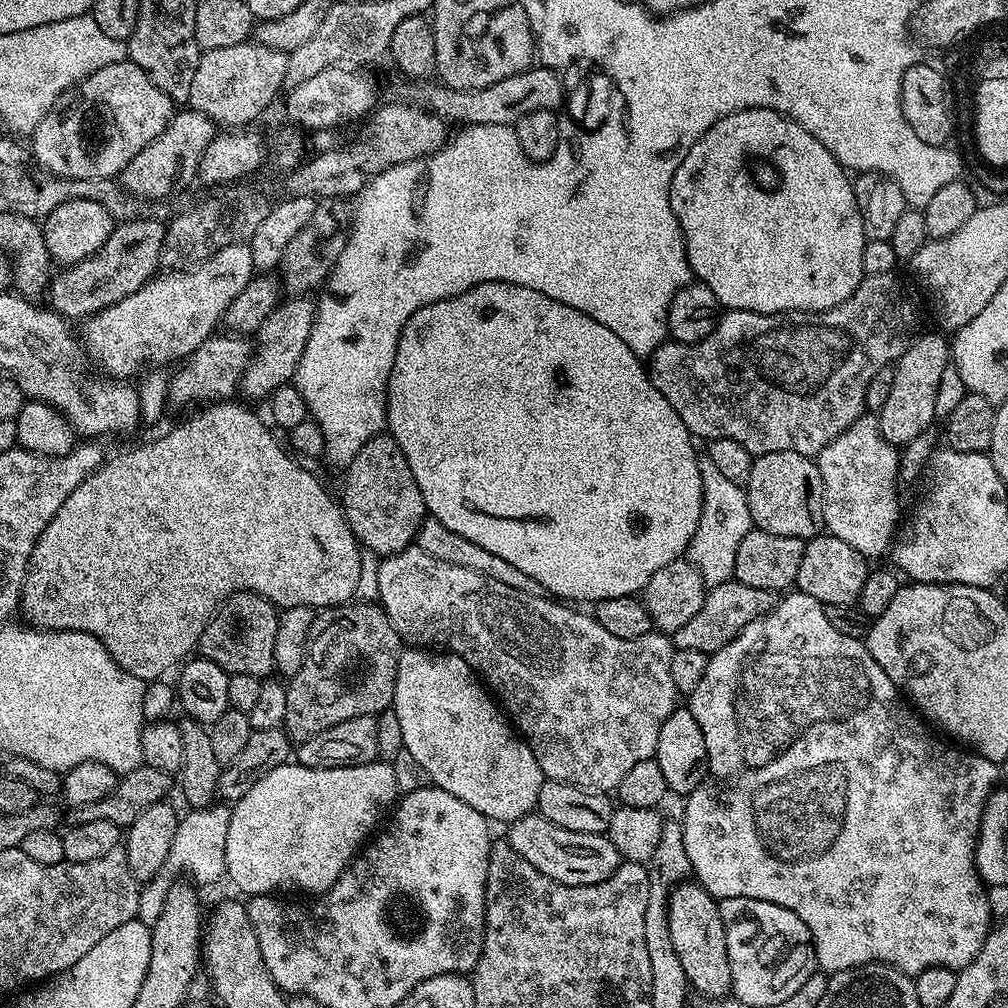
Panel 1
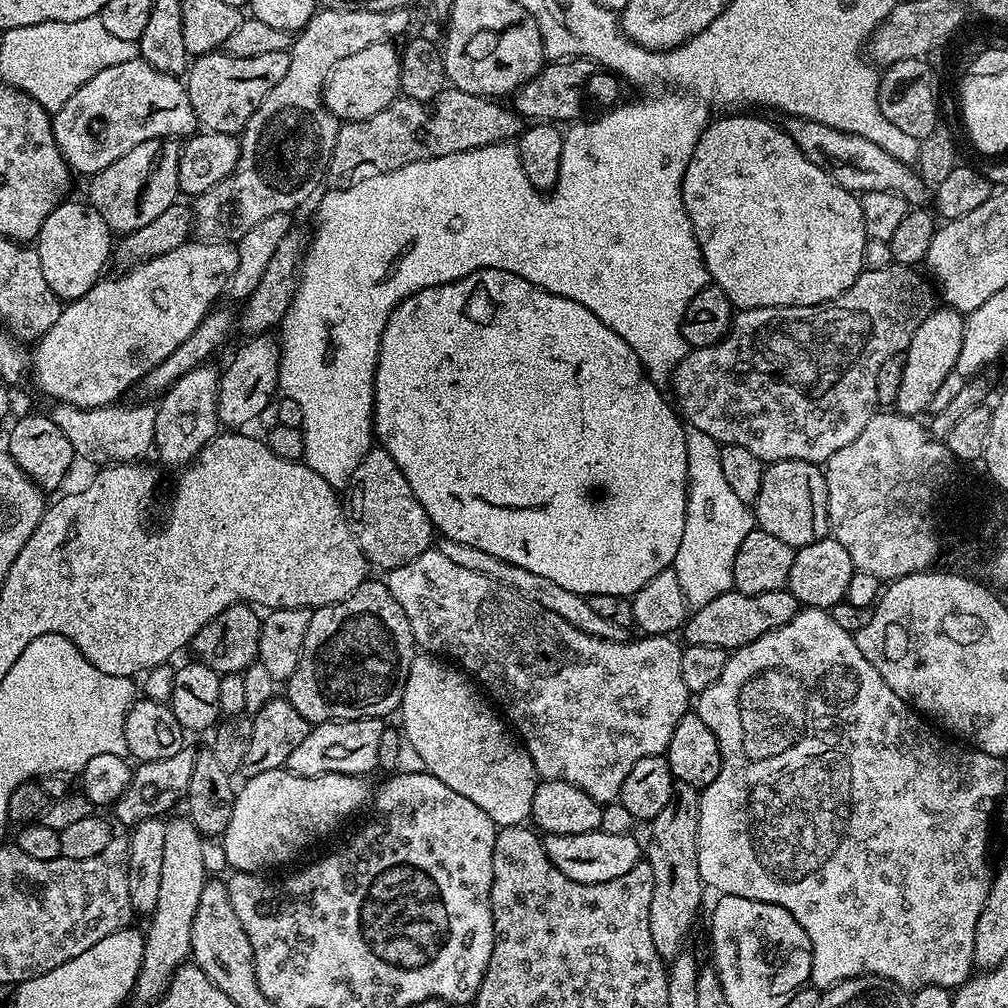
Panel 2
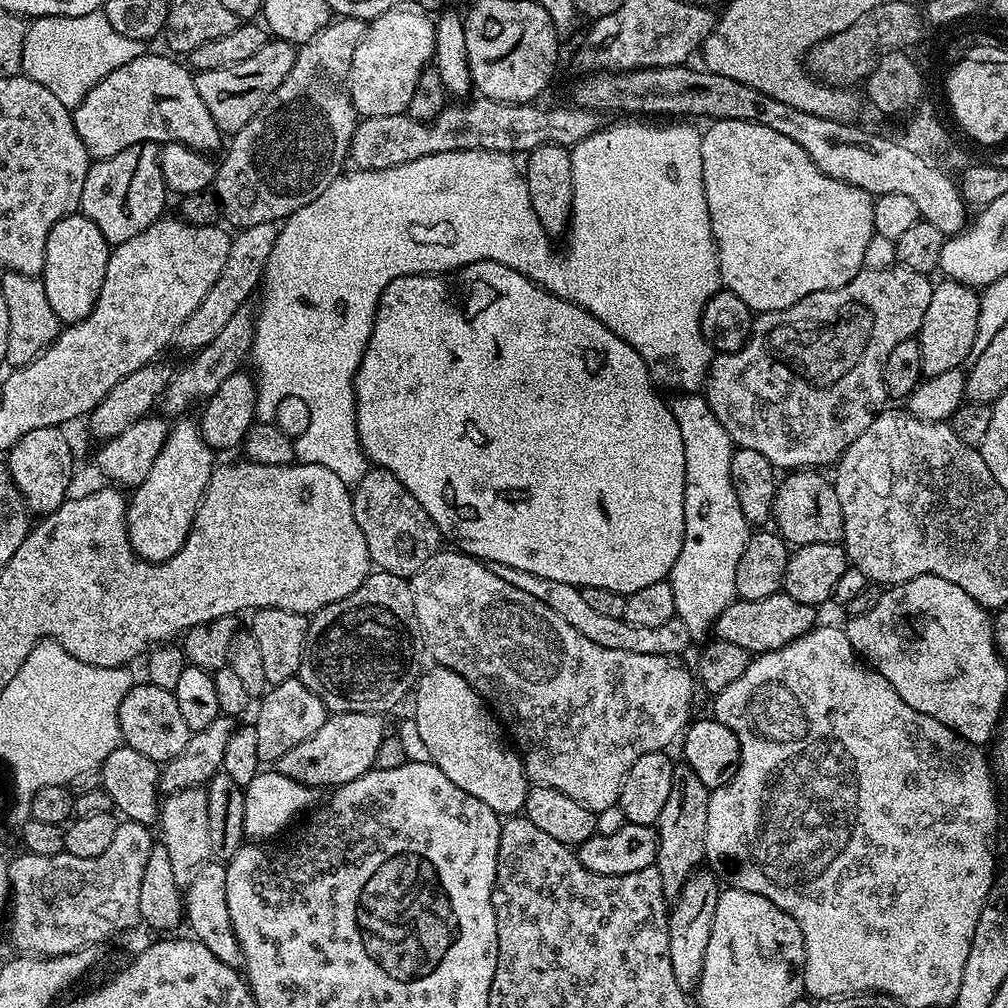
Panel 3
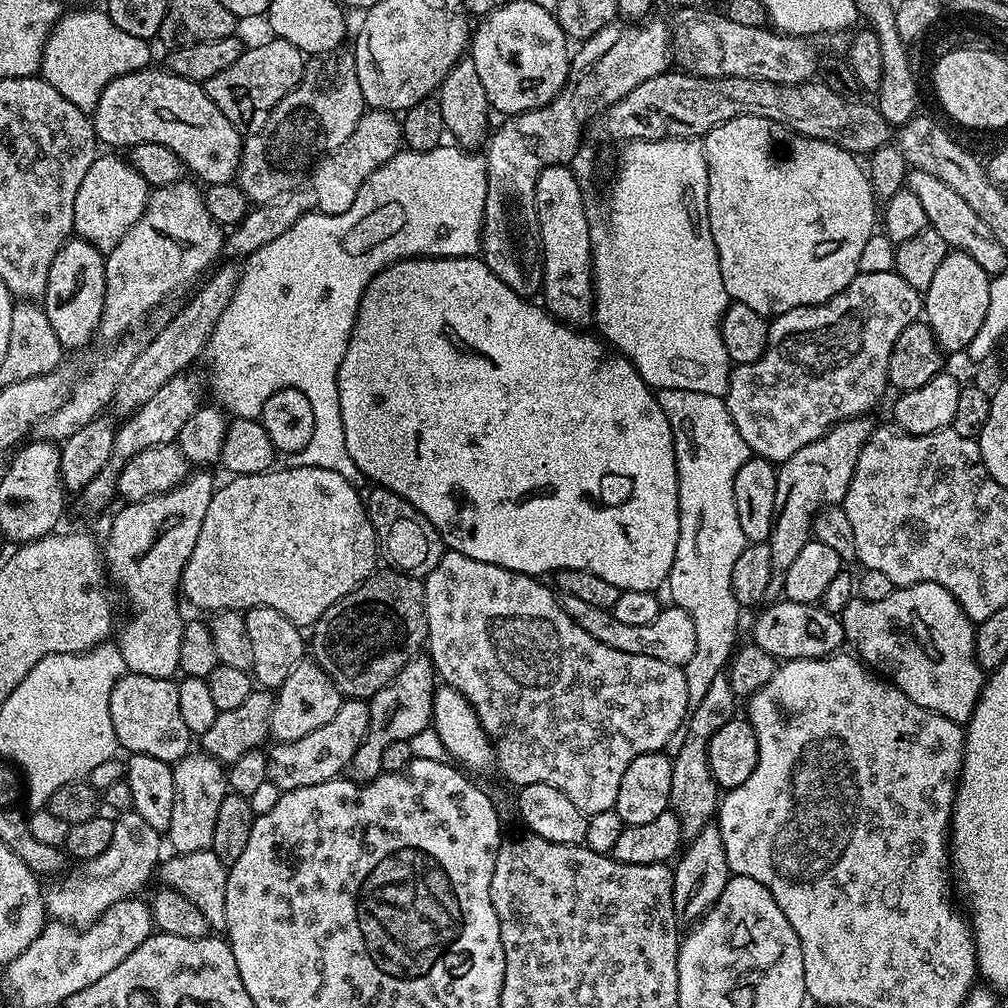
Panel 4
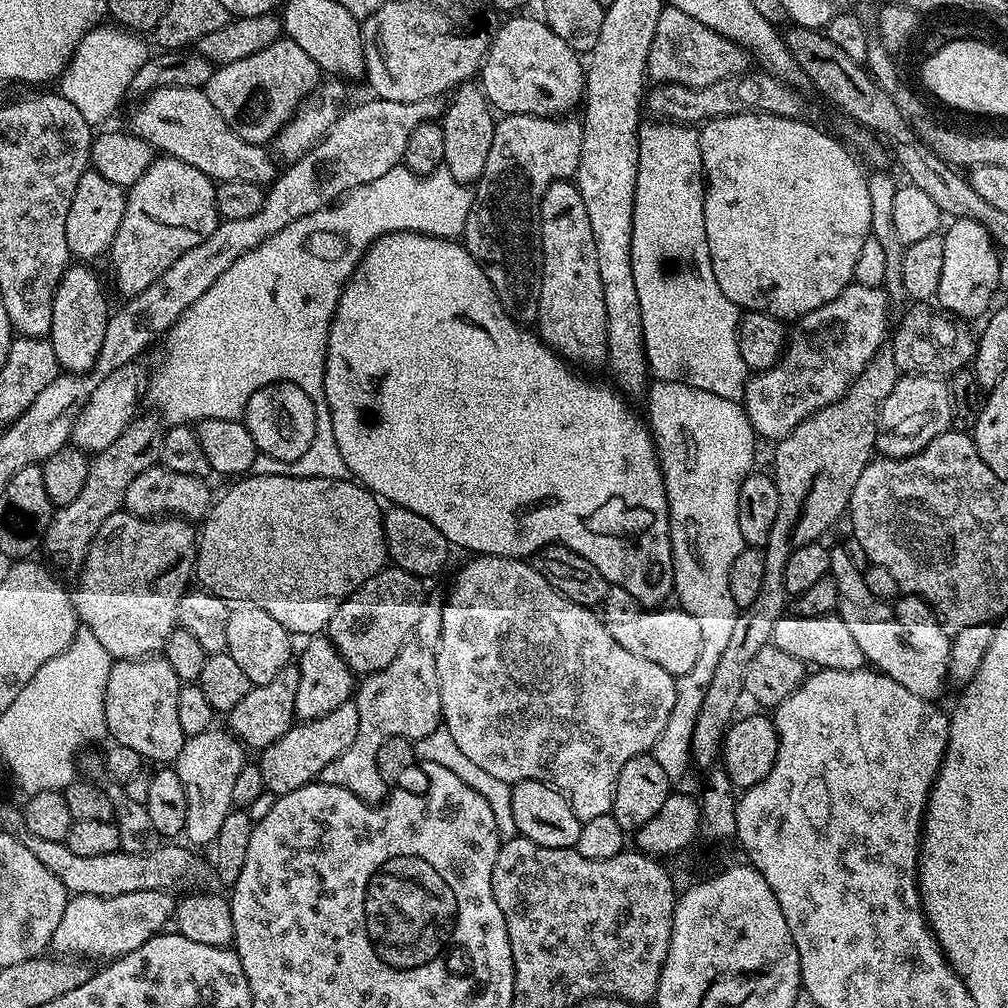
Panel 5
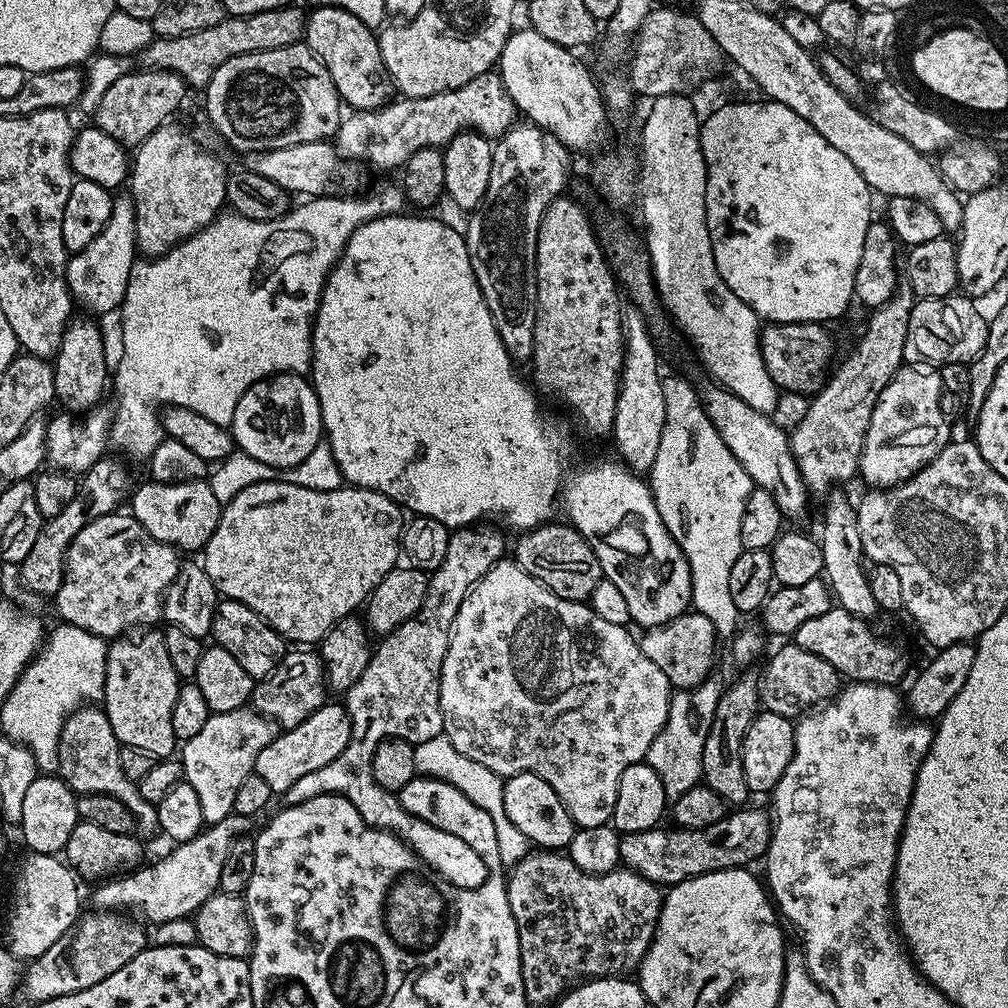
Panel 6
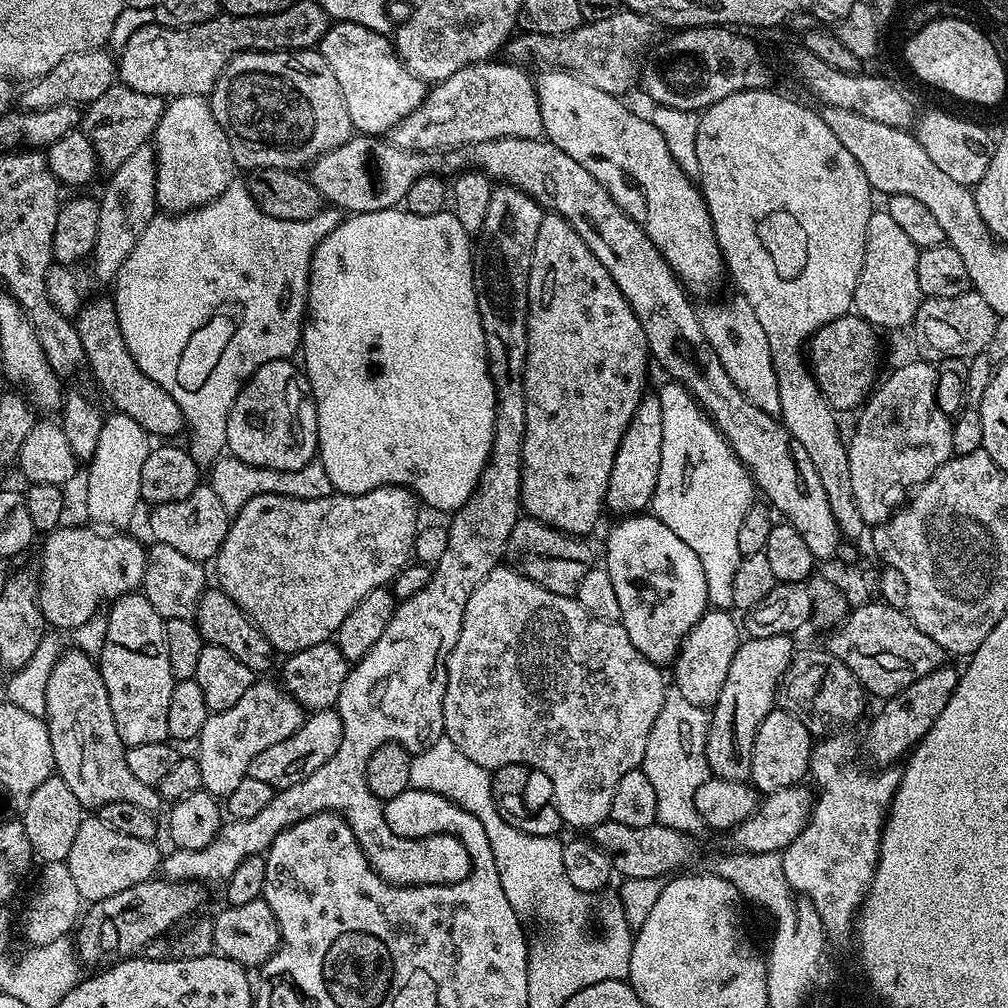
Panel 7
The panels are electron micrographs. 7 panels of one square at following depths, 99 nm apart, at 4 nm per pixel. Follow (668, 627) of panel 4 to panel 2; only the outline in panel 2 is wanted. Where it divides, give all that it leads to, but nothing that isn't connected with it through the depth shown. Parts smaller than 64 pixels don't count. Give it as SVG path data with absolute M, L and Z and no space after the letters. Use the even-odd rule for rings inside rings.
M441 539L438 550L442 554L446 554L446 558L450 558L450 562L463 566L466 570L478 570L478 574L486 574L486 578L494 578L498 582L518 590L526 598L538 602L538 606L546 606L546 610L558 614L558 618L566 618L566 622L570 622L570 626L574 626L594 638L602 638L603 640L629 639L629 629L614 626L614 622L609 622L606 618L598 615L588 605L587 596L574 594L574 590L565 590L564 587L550 582L550 578L542 578L539 574L533 574L531 570L522 570L522 566L514 566L514 562L502 562L502 558L494 558L494 554L486 554L486 550L474 550L474 546L466 546L466 542Z

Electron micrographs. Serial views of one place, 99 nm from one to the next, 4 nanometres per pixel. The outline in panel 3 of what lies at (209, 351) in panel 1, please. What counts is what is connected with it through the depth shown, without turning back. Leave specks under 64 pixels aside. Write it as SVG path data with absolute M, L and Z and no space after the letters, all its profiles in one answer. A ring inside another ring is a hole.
M177 419L169 427L166 442L158 458L154 458L154 466L150 466L150 474L146 474L126 504L130 546L141 560L148 560L151 564L169 560L182 550L206 486L218 464L217 453L202 438L199 423L188 419Z

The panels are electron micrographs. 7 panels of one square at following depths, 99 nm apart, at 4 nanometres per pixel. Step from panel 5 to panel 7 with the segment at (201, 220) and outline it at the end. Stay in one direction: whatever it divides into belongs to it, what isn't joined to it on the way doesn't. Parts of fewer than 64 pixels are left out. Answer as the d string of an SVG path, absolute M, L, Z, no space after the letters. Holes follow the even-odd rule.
M173 96L165 103L164 113L156 127L154 137L156 153L156 203L165 213L175 214L181 210L199 208L218 198L234 183L238 169L230 150L224 126L214 118L211 103L203 96Z

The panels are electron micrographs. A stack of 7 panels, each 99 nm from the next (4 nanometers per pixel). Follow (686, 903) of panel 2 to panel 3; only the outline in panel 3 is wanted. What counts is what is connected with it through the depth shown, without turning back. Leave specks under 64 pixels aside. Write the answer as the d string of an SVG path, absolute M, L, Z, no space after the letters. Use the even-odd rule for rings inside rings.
M683 762L672 769L670 794L666 798L666 806L662 806L662 814L656 819L655 829L658 838L658 854L654 867L662 878L662 890L665 897L675 898L686 886L693 872L705 863L704 847L706 846L706 814L710 789L702 786L698 774L690 770Z

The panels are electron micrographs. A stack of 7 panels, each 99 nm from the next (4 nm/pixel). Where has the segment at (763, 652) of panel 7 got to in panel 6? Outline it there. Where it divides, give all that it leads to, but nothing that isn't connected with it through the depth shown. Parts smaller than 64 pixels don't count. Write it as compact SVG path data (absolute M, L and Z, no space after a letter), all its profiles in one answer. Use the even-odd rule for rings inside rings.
M744 674L741 680L725 687L720 693L718 710L714 710L714 722L710 722L710 734L706 734L706 746L702 750L702 780L714 794L718 794L725 805L744 806L749 803L750 793L746 786L746 773L742 771L742 742L746 738L746 730L750 730L750 722L754 722L757 712L761 711L760 682L755 675Z

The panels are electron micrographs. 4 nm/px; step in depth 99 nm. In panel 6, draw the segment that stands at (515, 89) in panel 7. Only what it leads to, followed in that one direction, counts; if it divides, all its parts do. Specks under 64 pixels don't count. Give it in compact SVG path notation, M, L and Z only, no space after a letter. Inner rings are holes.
M495 71L478 74L478 78L472 78L464 86L452 88L442 94L432 94L427 95L426 98L416 99L403 97L395 100L370 111L351 111L348 114L350 116L345 115L341 119L336 135L336 148L341 157L353 162L363 162L365 165L366 163L373 164L376 168L399 169L410 158L410 154L414 154L414 150L445 147L462 131L480 132L489 138L499 138L518 120L517 106Z

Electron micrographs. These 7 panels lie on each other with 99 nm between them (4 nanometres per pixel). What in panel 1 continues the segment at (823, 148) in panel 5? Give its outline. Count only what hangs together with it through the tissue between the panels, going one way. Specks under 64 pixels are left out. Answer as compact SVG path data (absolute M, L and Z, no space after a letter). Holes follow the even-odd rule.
M747 108L741 112L731 112L726 118L714 122L714 126L710 126L710 130L706 130L706 134L702 134L702 138L698 138L694 146L690 146L690 154L682 158L682 166L678 166L670 186L670 206L674 210L674 218L678 218L678 226L684 235L684 249L688 265L692 267L693 277L710 290L714 290L714 298L718 298L720 305L733 312L762 314L825 312L846 302L846 298L854 294L854 290L865 277L862 270L862 250L866 237L862 226L862 214L858 214L858 206L854 202L854 190L849 173L834 158L834 154L830 154L830 150L826 150L826 146L818 142L818 138L814 138L814 134L806 134L806 130L798 126L798 122L774 110ZM764 216L804 216L804 224L796 224L796 228L788 228L788 236L792 236L792 244L764 244L764 240L768 240L768 236L776 232L776 228L764 228ZM820 216L852 216L852 220L856 220L856 228L844 228L844 232L840 232L840 240L836 240L836 236L832 236L836 228L820 228Z

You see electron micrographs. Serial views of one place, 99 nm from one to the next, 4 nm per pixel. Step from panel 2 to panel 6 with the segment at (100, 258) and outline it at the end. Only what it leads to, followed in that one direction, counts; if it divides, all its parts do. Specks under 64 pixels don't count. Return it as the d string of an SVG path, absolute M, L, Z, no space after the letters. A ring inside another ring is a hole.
M84 314L70 319L52 364L56 400L64 407L61 409L72 414L83 414L97 407L103 401L100 399L104 396L104 387L110 384L110 368L108 372L108 360L104 357L104 336L95 322Z

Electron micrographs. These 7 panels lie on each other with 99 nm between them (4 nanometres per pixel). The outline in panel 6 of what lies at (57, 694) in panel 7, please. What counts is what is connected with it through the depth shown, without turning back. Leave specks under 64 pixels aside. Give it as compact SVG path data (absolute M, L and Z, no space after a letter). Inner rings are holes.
M81 706L70 713L62 726L56 755L60 763L58 775L77 794L110 794L118 798L132 811L135 831L141 837L157 835L160 823L156 805L142 798L137 781L126 778L126 770L122 770L121 747L120 739L114 734L114 726L110 726L110 718L104 713L103 707Z

